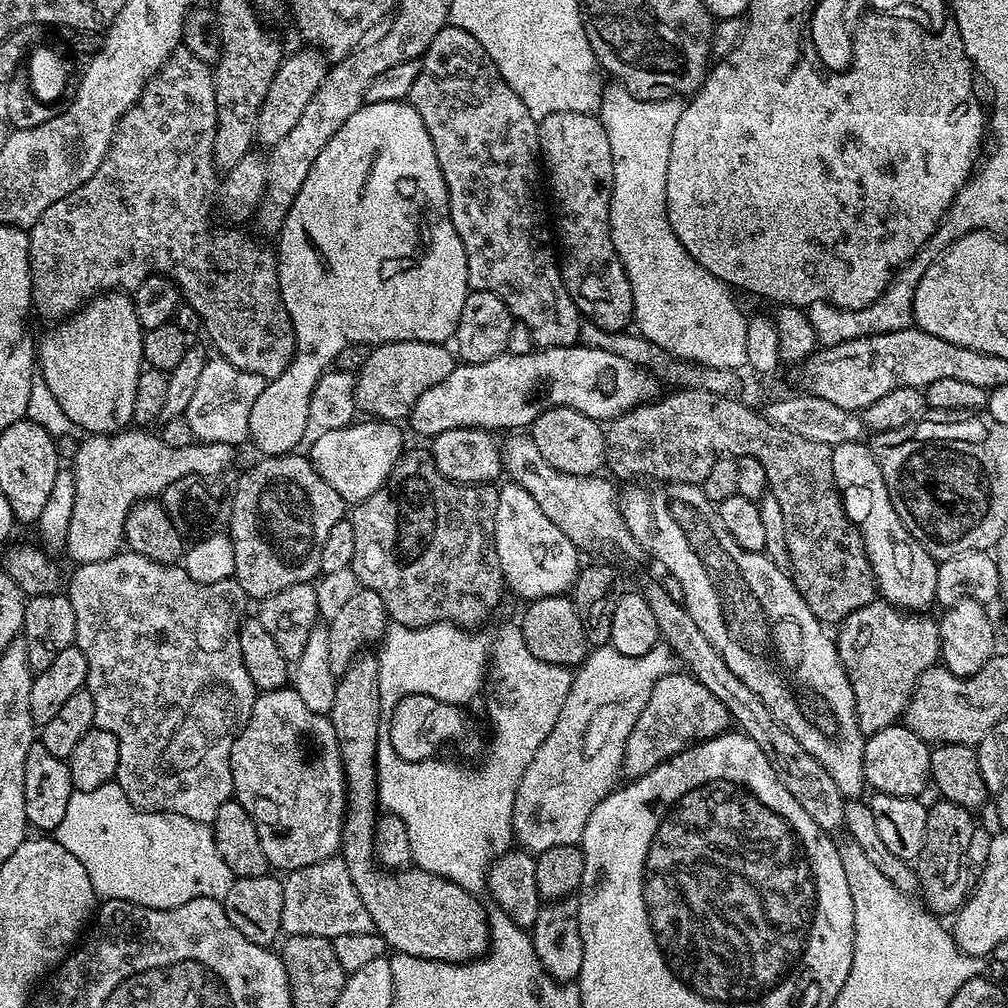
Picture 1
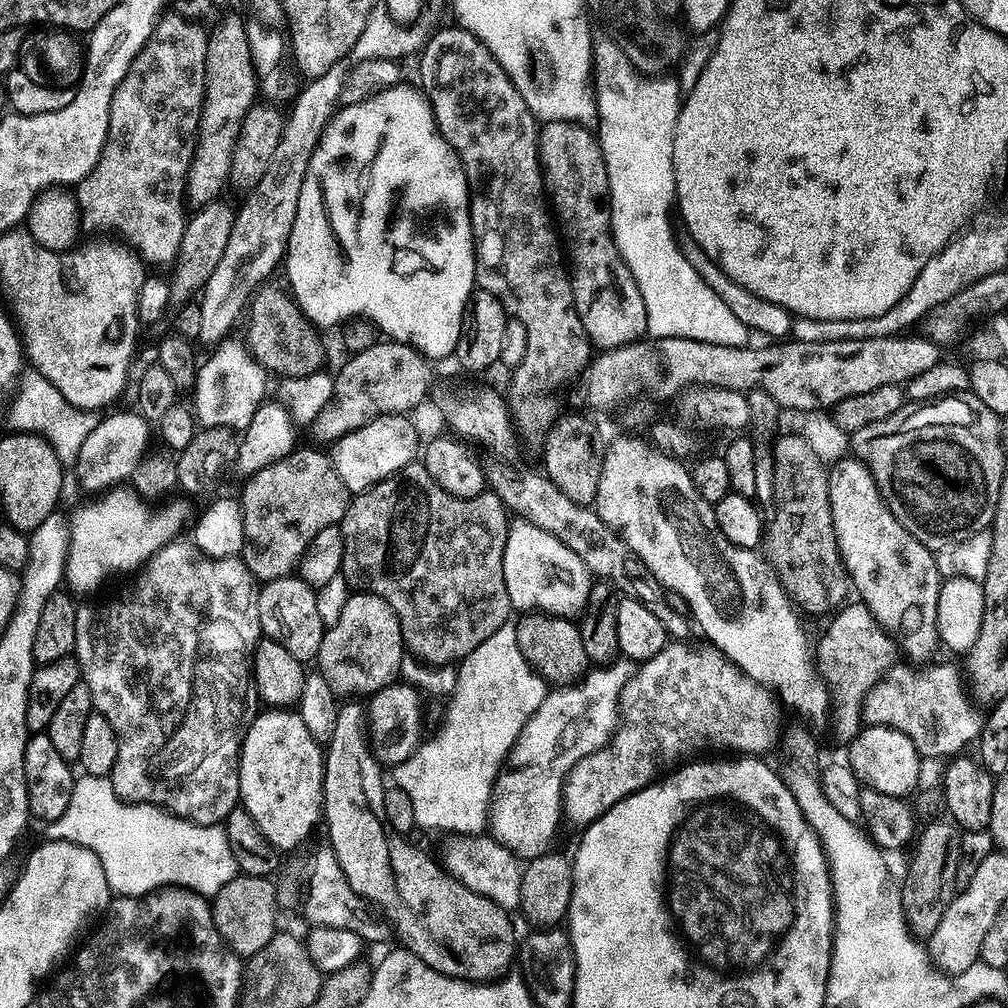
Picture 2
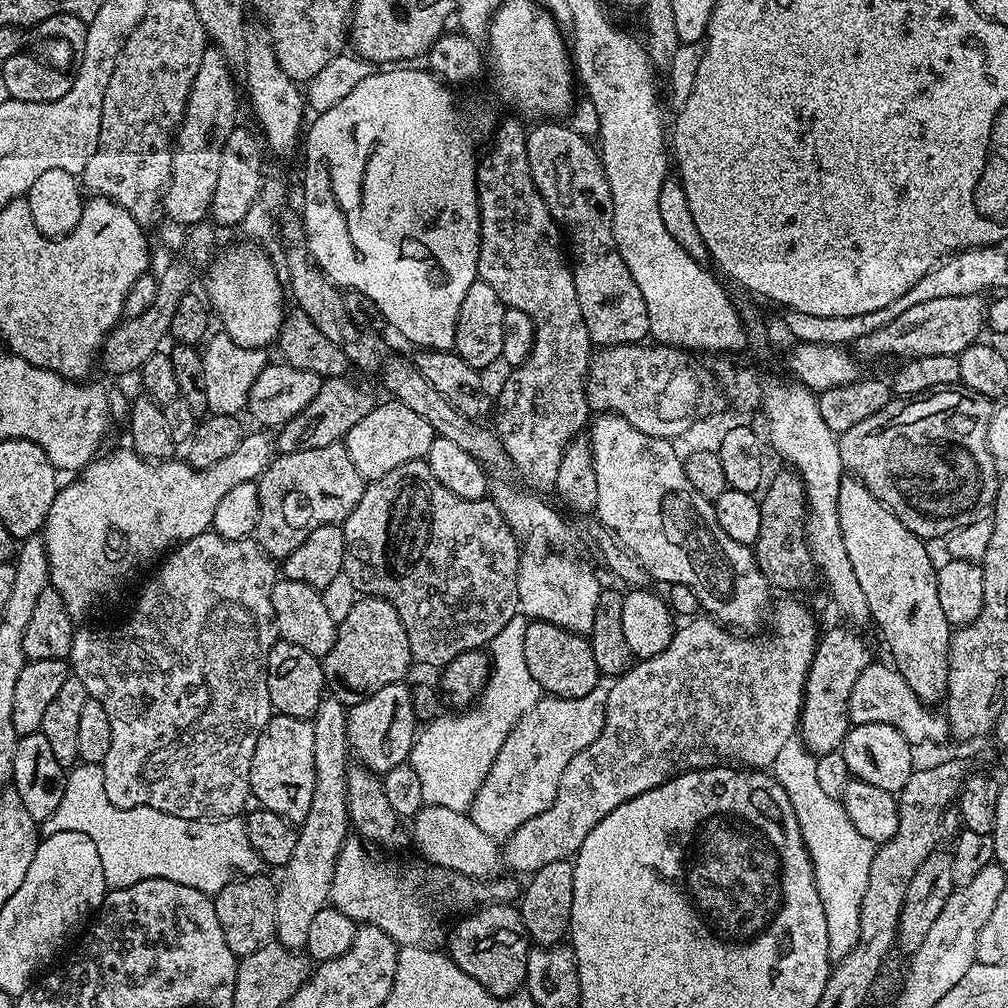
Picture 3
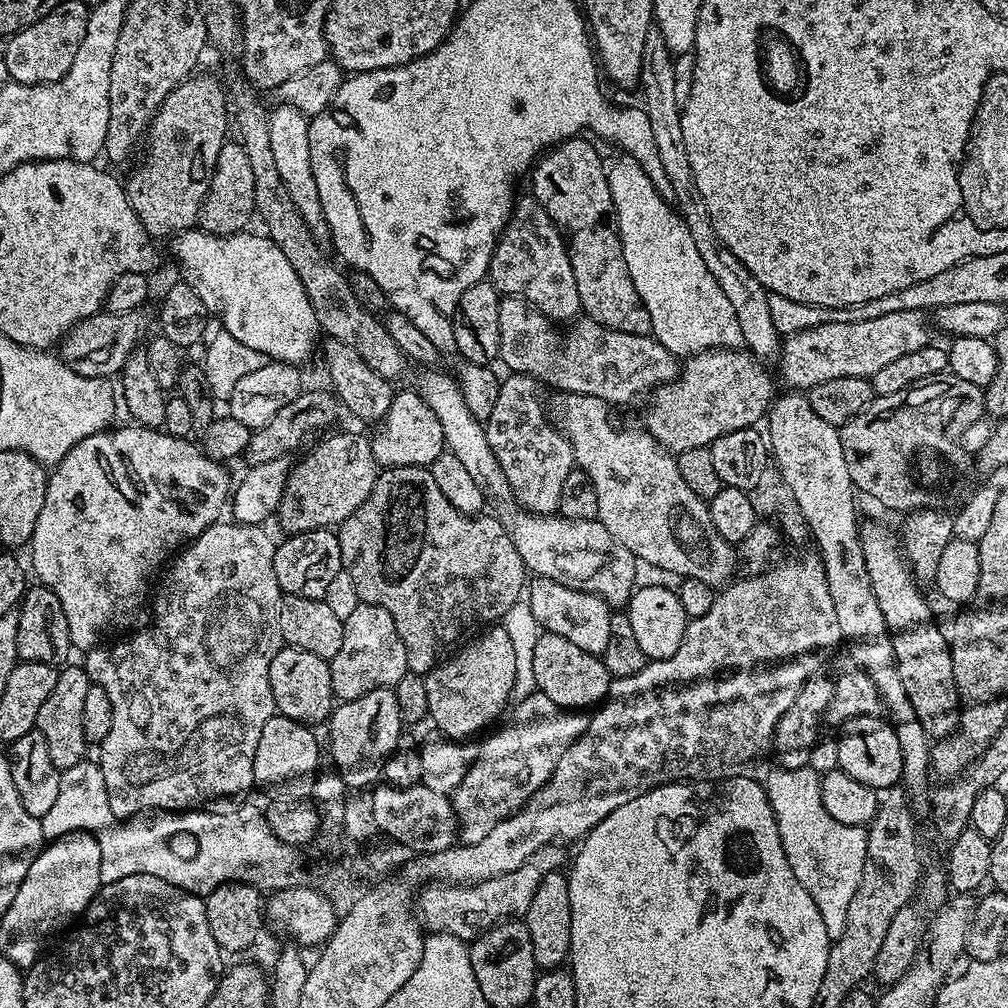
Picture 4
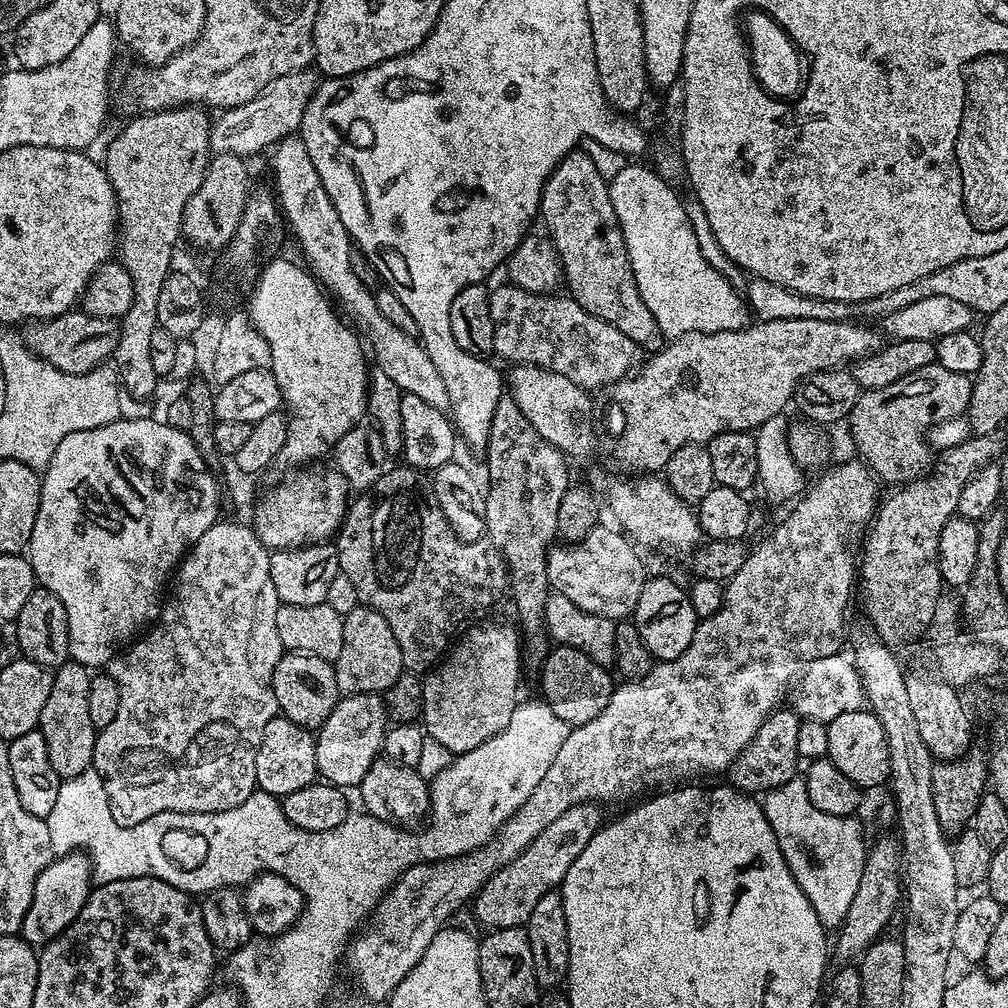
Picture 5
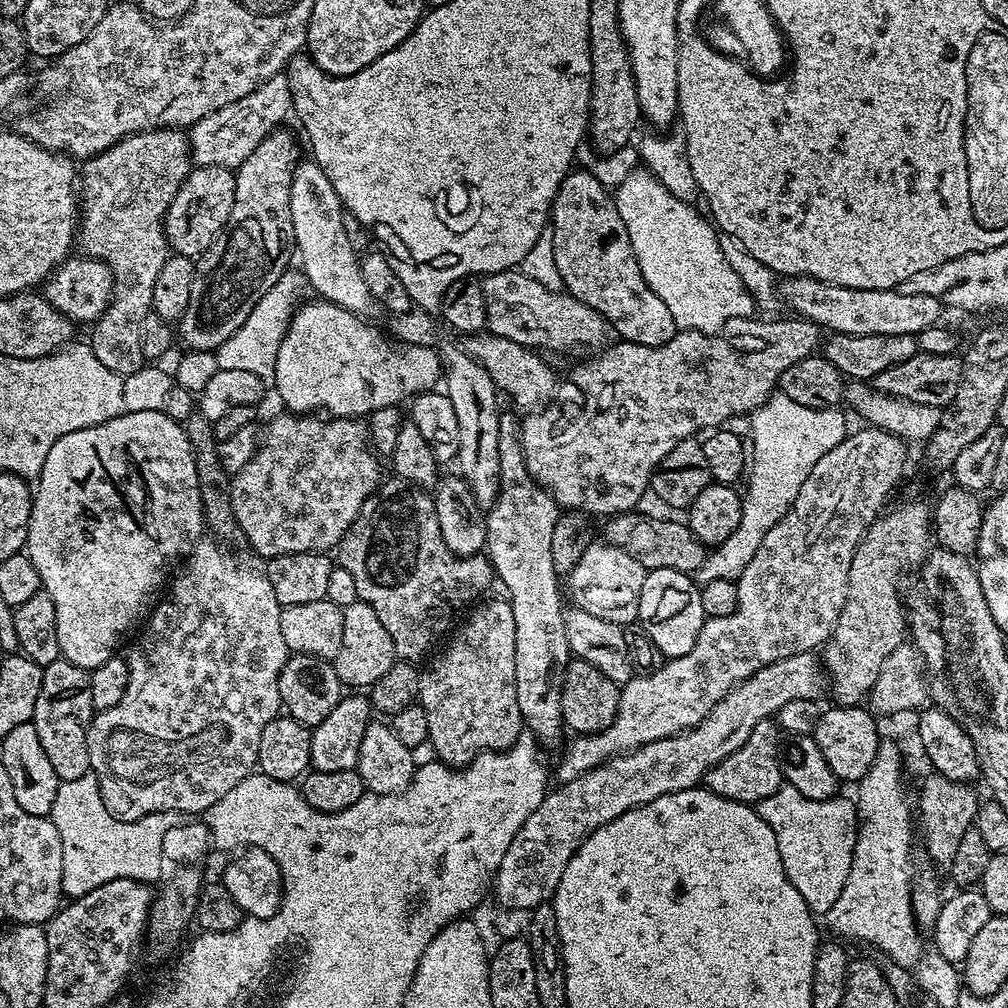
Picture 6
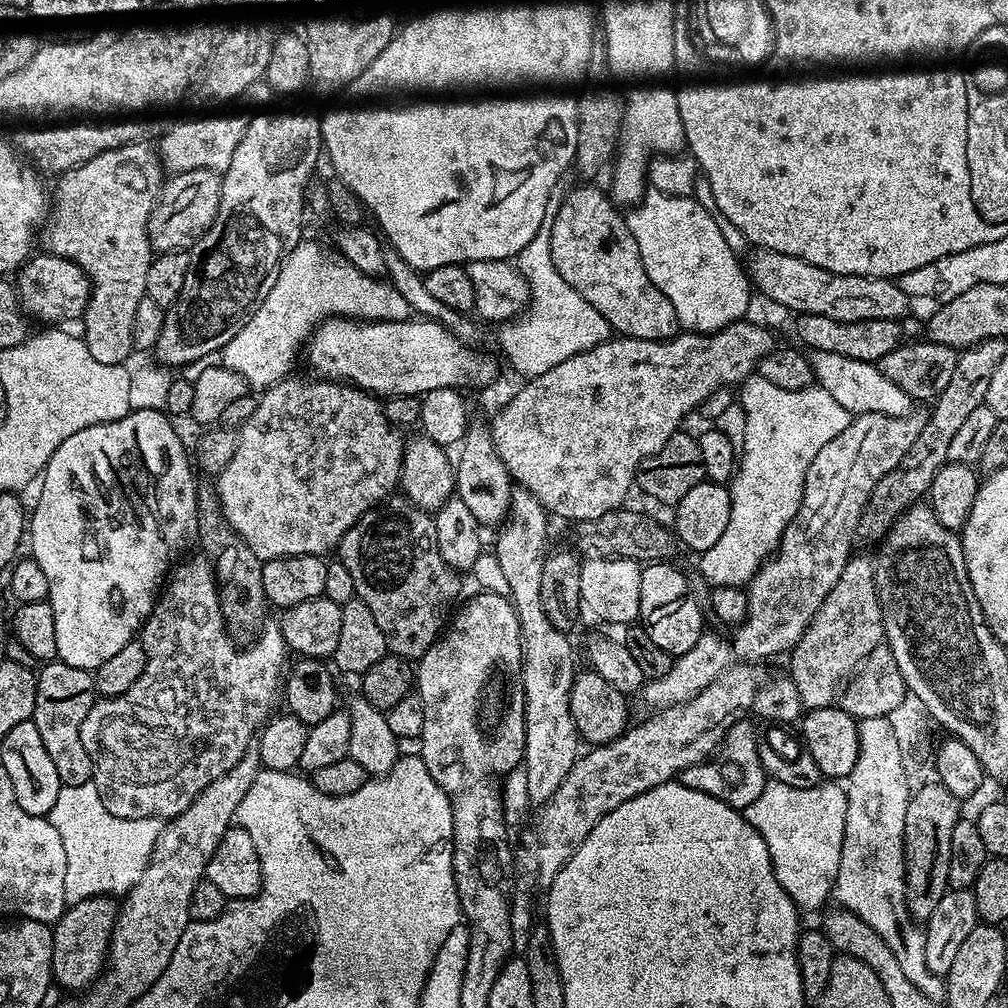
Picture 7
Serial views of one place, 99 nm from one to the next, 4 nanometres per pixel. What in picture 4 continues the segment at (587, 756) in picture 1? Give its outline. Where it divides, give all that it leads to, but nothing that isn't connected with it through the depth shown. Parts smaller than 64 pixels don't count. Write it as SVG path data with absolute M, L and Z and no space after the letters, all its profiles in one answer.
M538 690L519 703L512 712L512 721L501 732L494 733L484 748L482 744L476 761L451 793L458 836L465 844L482 842L498 822L517 812L554 774L558 758L588 729L589 717L583 711L560 708Z

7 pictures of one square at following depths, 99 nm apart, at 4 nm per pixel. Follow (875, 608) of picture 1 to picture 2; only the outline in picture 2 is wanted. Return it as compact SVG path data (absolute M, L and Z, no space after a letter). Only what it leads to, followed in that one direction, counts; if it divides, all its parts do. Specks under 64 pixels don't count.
M863 602L852 603L845 603L827 621L828 629L820 644L818 640L814 648L820 675L824 677L834 701L834 712L836 708L836 736L843 742L851 742L860 733L864 719L864 699L872 687L888 675L898 660L898 644L891 631L876 621Z

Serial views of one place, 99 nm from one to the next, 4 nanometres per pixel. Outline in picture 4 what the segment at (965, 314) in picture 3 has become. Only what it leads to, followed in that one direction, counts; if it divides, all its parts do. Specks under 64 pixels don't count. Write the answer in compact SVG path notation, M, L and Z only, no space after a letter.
M898 310L894 314L882 314L882 318L866 318L862 322L834 322L823 324L810 330L802 330L798 334L787 337L783 341L778 353L780 372L788 384L793 384L793 389L807 390L818 382L830 382L830 378L854 378L863 376L871 378L882 370L889 362L902 358L902 354L912 354L914 350L922 350L930 343L928 324L924 321L924 312L914 310Z

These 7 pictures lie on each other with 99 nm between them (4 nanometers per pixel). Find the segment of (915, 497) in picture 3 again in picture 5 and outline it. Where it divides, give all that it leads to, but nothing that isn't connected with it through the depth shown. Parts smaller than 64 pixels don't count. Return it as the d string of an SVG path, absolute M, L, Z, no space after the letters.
M939 363L922 366L914 370L914 374L906 374L906 378L898 378L890 386L870 388L861 391L858 402L854 406L850 423L852 423L852 440L856 443L855 455L866 465L877 481L884 480L891 486L901 486L918 479L931 469L934 452L930 447L926 433L933 424L946 418L954 418L967 413L973 377L966 373L955 373Z

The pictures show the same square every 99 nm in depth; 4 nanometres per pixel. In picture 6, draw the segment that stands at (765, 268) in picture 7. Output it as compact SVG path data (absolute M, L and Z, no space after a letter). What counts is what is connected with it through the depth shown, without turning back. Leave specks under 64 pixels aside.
M789 276L779 281L778 296L796 311L793 313L797 317L819 324L821 329L832 334L910 334L917 337L920 332L939 325L942 320L942 305L938 298L930 298L926 294L902 294L894 288L854 290L850 286L834 286L809 276Z

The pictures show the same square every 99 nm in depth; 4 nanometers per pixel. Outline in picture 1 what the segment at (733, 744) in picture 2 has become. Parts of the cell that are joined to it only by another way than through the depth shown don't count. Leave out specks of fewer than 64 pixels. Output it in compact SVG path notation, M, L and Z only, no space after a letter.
M677 670L663 676L650 690L650 698L638 714L638 722L634 722L634 730L630 730L630 738L624 751L623 775L628 778L644 776L654 770L663 760L677 756L694 744L701 744L715 736L729 731L730 717L726 706L702 686L687 671Z

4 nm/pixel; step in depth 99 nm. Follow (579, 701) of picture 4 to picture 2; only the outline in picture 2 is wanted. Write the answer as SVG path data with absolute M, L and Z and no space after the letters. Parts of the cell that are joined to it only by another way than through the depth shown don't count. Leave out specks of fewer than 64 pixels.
M530 612L515 621L518 646L539 676L552 686L567 686L577 683L589 671L590 661L582 647L580 625L566 616L552 616L549 612Z

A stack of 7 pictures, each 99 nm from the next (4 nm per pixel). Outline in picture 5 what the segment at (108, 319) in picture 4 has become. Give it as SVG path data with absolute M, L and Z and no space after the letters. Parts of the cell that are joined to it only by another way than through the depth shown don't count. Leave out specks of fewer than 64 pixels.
M83 310L64 312L52 320L37 320L23 329L22 343L29 352L33 352L39 360L62 370L66 374L89 372L91 368L99 368L104 360L113 355L116 349L117 321L91 316Z

